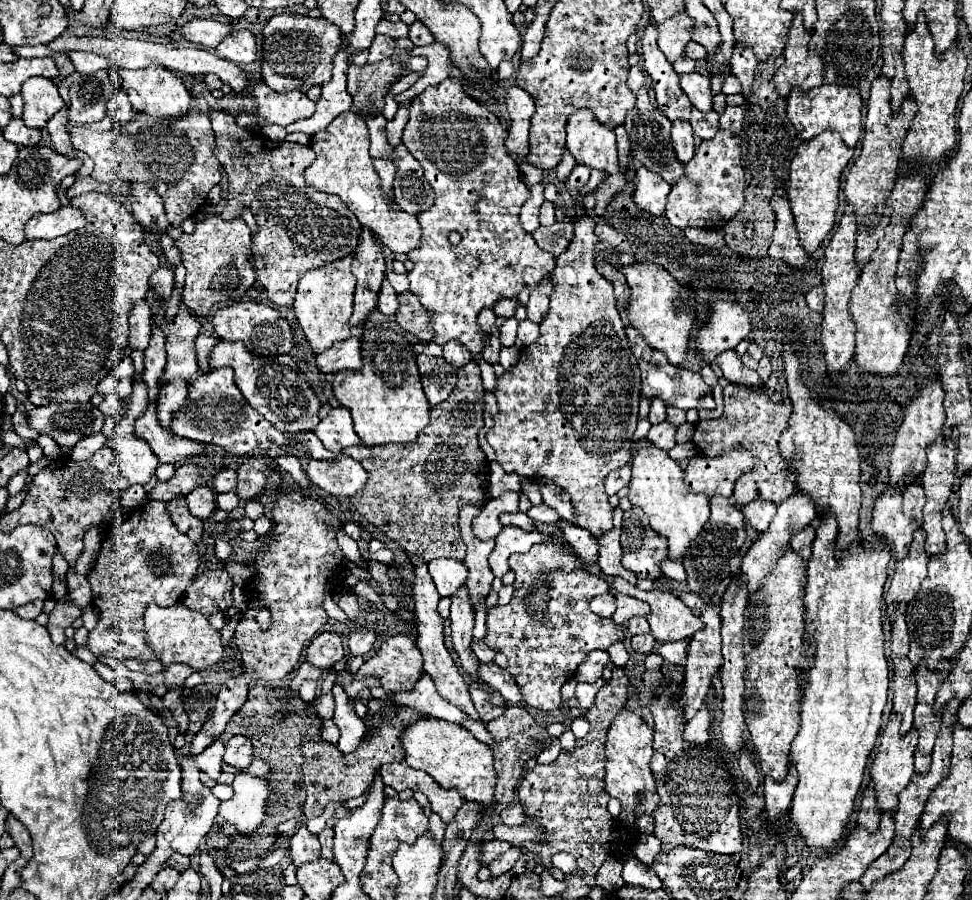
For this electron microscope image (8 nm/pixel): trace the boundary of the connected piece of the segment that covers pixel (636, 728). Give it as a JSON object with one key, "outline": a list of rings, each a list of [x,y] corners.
{"outline":[[[623,709],[611,723],[607,731],[607,741],[605,741],[605,755],[607,755],[607,765],[605,765],[605,789],[611,797],[617,797],[621,801],[621,811],[631,813],[635,817],[647,813],[653,815],[659,807],[659,795],[657,795],[657,785],[653,771],[649,767],[651,755],[653,755],[653,729],[633,711]]]}

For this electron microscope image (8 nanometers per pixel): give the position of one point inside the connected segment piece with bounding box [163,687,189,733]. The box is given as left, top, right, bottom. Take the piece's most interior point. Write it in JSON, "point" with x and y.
{"point":[172,699]}

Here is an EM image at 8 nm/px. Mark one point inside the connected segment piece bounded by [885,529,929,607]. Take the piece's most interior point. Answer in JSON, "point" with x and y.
{"point":[909,573]}

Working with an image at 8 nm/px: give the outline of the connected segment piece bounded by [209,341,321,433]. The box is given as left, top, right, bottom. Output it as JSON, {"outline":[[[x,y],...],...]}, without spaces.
{"outline":[[[219,341],[209,357],[213,369],[217,367],[231,367],[235,371],[235,385],[241,389],[243,397],[255,411],[263,411],[265,419],[269,419],[277,429],[285,433],[295,431],[313,431],[319,423],[317,411],[321,407],[319,397],[307,383],[305,375],[299,371],[291,355],[279,357],[255,357],[251,355],[243,343],[229,343]]]}

